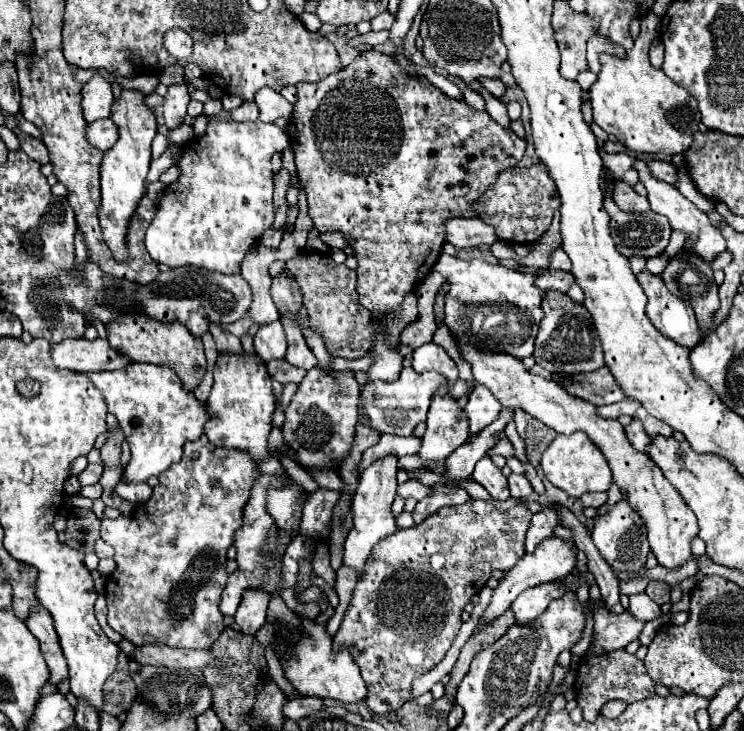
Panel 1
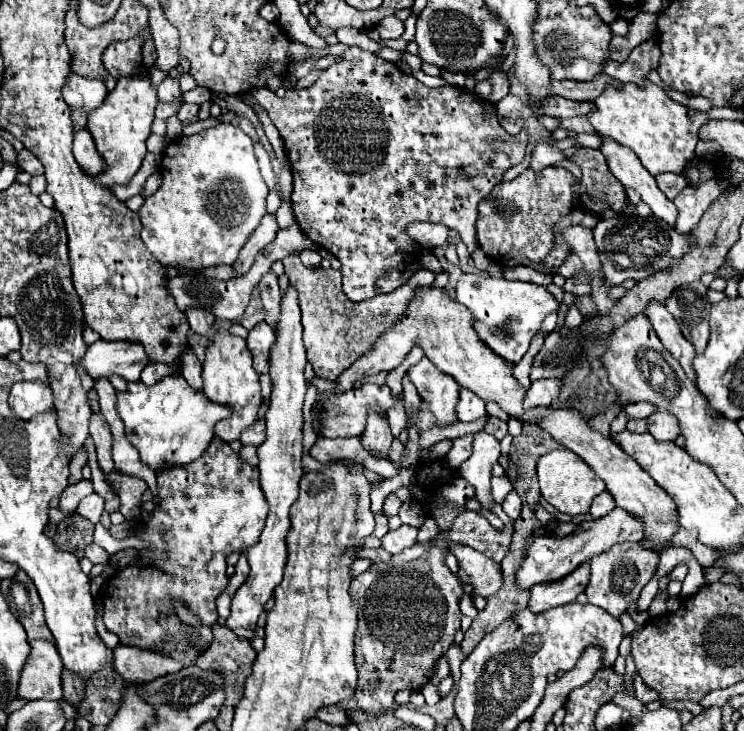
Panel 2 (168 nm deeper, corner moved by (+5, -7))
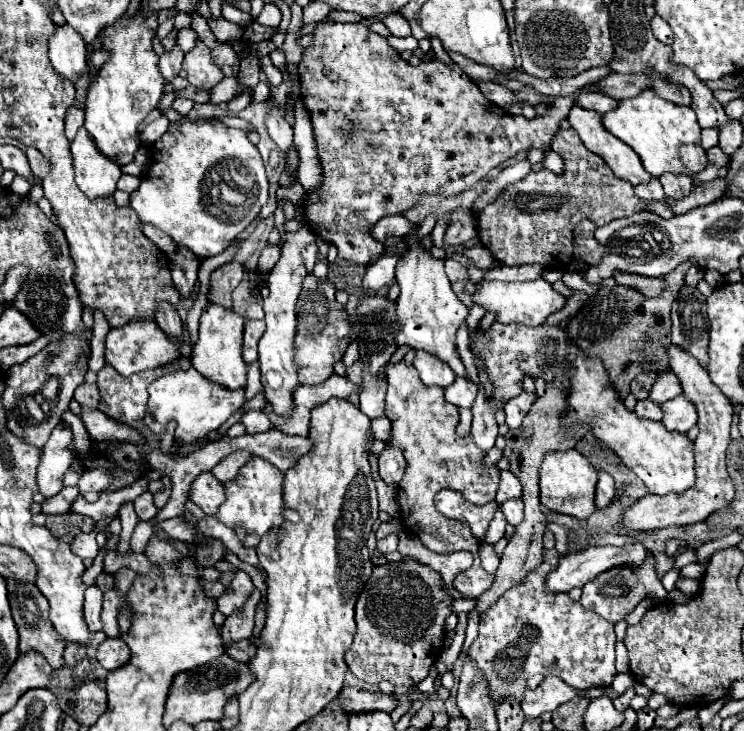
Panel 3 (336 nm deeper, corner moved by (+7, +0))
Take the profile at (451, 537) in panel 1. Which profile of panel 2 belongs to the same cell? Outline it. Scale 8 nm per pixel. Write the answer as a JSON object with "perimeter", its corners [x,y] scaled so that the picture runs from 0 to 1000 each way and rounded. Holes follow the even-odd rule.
{"perimeter":[[[624,699],[599,732],[591,729],[578,746],[559,743],[530,759],[522,770],[503,770],[500,778],[473,795],[473,817],[481,830],[478,956],[484,970],[519,973],[530,964],[532,945],[565,945],[583,926],[589,902],[610,880],[610,866],[618,860],[621,844],[616,819],[624,808],[618,792],[597,773],[599,743],[632,746],[672,770],[685,751],[688,726],[688,715],[677,726],[667,726],[645,702]]]}

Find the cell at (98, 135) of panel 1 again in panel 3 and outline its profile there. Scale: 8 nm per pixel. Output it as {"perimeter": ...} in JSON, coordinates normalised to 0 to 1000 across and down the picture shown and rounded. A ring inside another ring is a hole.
{"perimeter":[[[116,175],[105,178],[97,194],[97,213],[99,213],[102,252],[118,271],[153,265],[156,249],[164,238],[161,227],[148,216],[142,216],[129,202]]]}

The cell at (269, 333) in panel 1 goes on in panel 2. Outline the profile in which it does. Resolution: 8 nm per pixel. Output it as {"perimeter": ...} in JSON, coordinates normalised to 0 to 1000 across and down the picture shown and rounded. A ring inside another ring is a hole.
{"perimeter":[[[347,442],[331,461],[333,477],[341,488],[341,505],[347,510],[360,508],[360,486],[363,486],[360,480],[363,480],[363,472],[368,469],[368,464],[371,464],[371,456],[360,442]]]}

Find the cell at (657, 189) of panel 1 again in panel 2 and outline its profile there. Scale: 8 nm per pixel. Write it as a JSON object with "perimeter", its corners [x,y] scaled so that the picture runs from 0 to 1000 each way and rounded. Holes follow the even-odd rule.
{"perimeter":[[[809,187],[806,207],[815,215],[815,223],[817,223],[823,239],[839,256],[849,256],[852,261],[858,261],[863,267],[863,275],[868,280],[874,280],[874,286],[882,297],[892,300],[901,308],[909,305],[909,297],[911,297],[909,280],[901,272],[895,272],[890,267],[890,261],[884,261],[882,245],[866,231],[866,226],[860,223],[860,218],[852,207],[847,207],[844,201],[836,201],[833,196],[828,196],[817,187]]]}

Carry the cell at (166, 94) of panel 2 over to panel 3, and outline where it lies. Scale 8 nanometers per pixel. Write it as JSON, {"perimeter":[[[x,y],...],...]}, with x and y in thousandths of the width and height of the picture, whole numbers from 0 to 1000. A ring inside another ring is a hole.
{"perimeter":[[[239,63],[234,68],[228,68],[228,71],[220,71],[220,77],[215,77],[212,90],[215,90],[215,98],[218,98],[223,112],[228,112],[228,107],[234,107],[242,98],[245,79],[247,79],[247,71]]]}

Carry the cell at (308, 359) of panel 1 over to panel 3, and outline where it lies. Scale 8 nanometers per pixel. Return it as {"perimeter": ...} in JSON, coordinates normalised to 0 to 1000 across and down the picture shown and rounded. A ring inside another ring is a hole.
{"perimeter":[[[358,337],[355,345],[349,347],[349,358],[347,358],[347,369],[352,372],[352,378],[360,378],[360,372],[371,364],[371,356],[376,353],[376,339],[374,337]]]}

